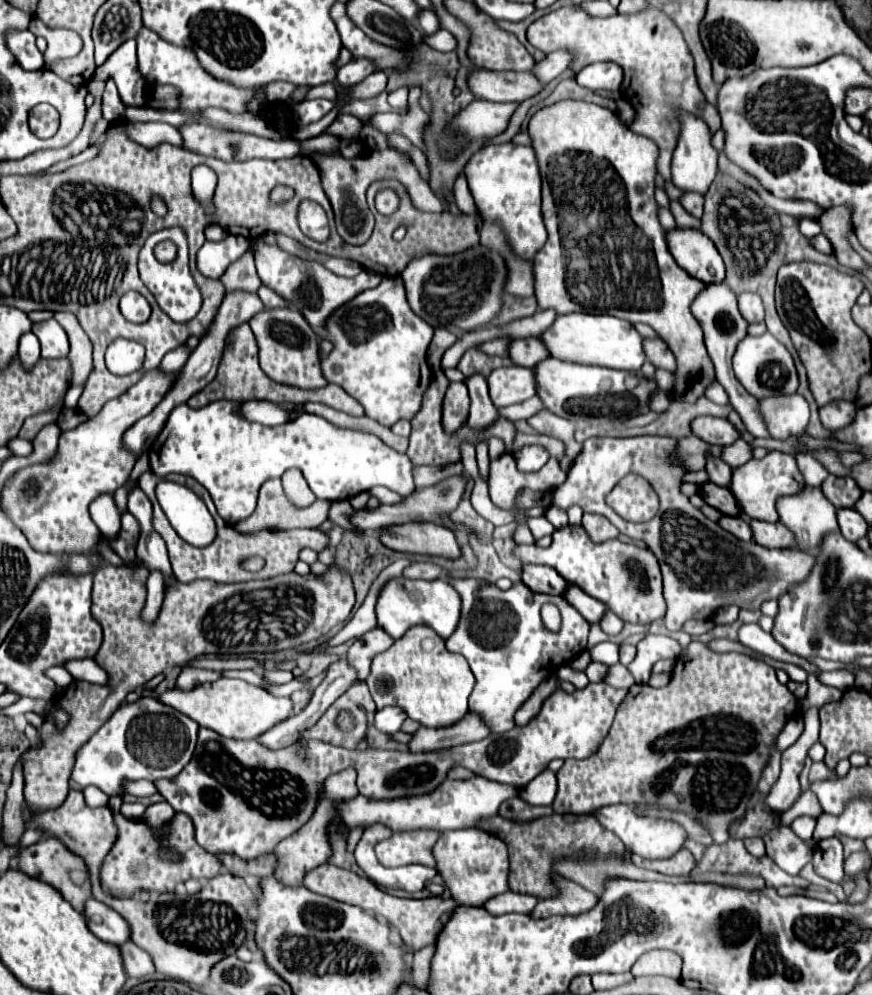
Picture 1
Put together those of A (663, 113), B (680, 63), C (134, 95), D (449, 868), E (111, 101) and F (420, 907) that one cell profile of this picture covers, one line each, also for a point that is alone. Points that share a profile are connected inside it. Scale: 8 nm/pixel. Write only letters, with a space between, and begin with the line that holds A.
A B
C
D
E
F

